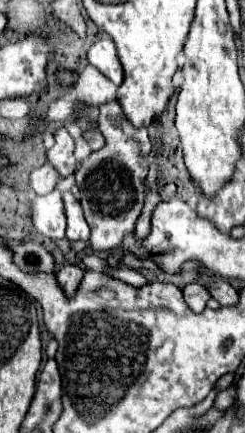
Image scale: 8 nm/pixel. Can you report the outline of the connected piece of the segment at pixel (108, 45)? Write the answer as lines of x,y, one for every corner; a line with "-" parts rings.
102,37
98,39
88,55
86,55
88,63
94,65
104,77
108,77
114,85
120,85
122,83
122,65
118,61
118,55
116,55
116,47
114,47
114,41
110,37

